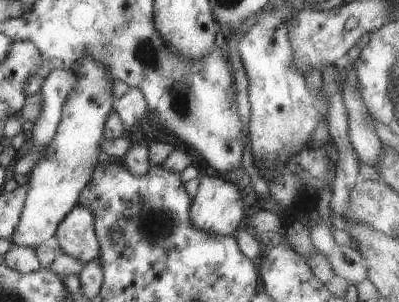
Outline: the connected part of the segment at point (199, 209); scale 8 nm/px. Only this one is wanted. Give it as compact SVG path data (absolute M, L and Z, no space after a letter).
M200 173L197 194L192 199L190 219L192 225L199 230L218 235L235 235L239 224L247 214L243 211L241 191L235 184L214 175Z

